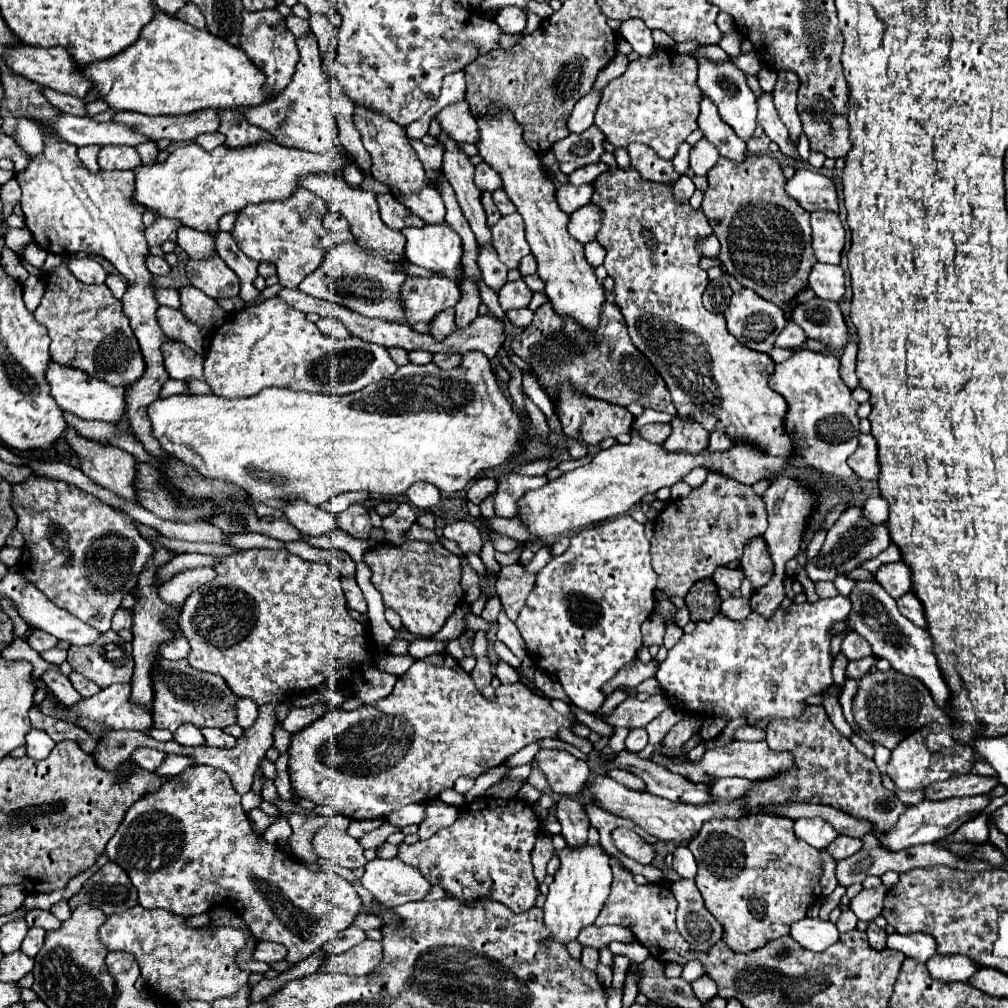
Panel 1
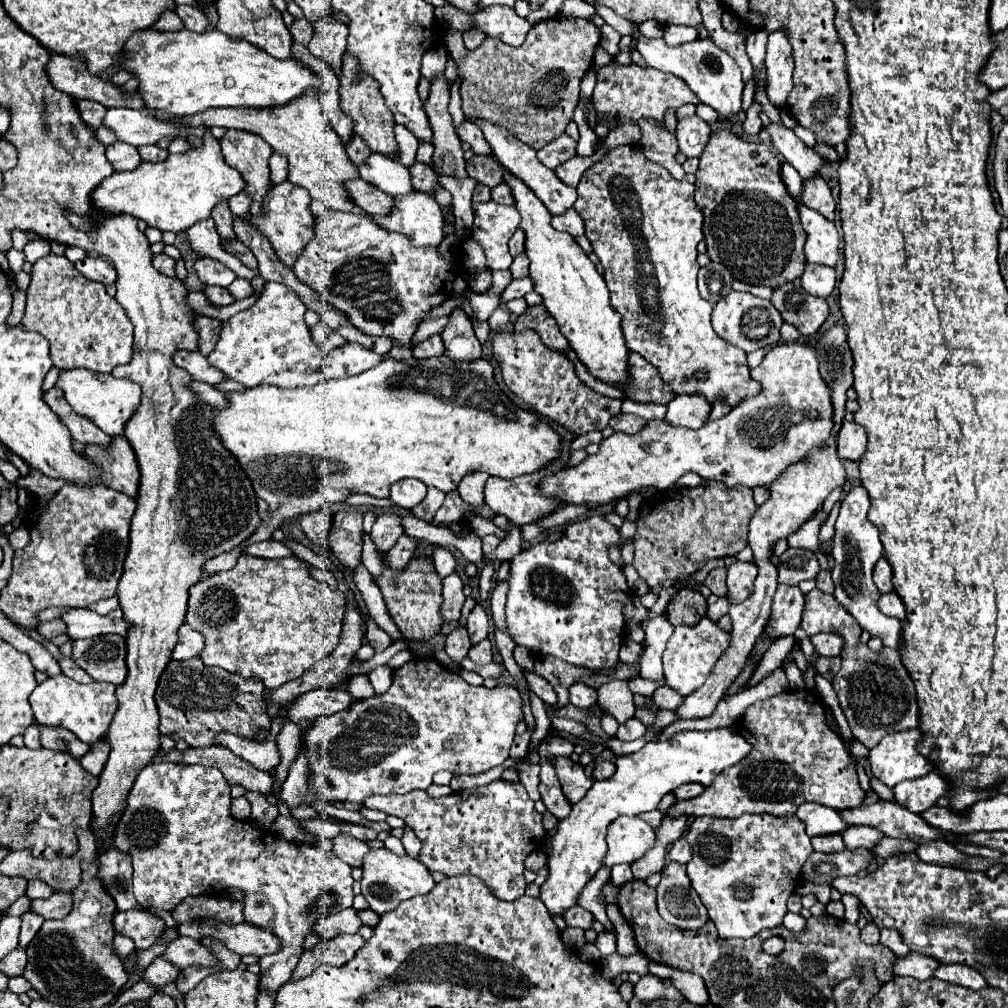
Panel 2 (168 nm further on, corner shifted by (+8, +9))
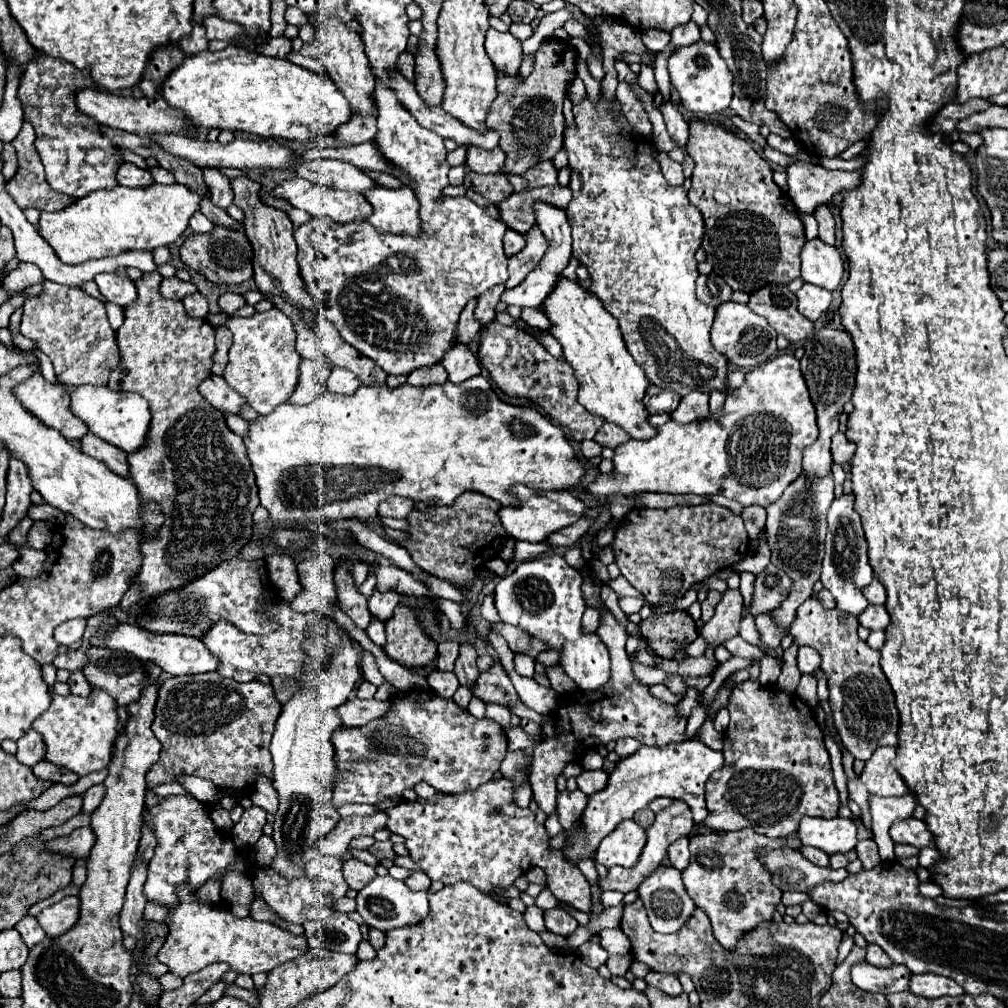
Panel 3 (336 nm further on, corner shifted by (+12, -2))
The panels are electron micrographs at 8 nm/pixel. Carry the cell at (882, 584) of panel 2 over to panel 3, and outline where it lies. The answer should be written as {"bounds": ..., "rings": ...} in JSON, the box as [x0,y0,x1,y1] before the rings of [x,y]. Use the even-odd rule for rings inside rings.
{"bounds":[863,578,887,604],"rings":[[[877,578],[867,588],[863,588],[863,596],[869,600],[869,604],[885,604],[885,598],[887,598],[885,588]]]}

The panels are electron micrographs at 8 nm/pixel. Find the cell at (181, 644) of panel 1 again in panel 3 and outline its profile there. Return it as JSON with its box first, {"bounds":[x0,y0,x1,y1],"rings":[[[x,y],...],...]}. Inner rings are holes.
{"bounds":[107,622,219,676],"rings":[[[125,622],[125,624],[117,626],[111,634],[107,634],[107,648],[135,654],[145,662],[157,664],[163,672],[167,672],[171,676],[201,674],[201,672],[213,672],[219,668],[219,660],[215,656],[211,656],[211,652],[207,650],[207,646],[201,640],[187,638],[181,634],[151,634],[133,622]]]}

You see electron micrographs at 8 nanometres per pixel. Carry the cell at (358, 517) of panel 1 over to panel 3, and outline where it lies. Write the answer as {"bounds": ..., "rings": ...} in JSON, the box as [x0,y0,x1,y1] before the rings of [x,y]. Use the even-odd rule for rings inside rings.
{"bounds":[335,568,371,630],"rings":[[[345,568],[335,570],[335,590],[339,596],[339,608],[355,622],[357,628],[365,630],[371,622],[371,614],[367,610],[367,600],[353,586],[353,578]]]}

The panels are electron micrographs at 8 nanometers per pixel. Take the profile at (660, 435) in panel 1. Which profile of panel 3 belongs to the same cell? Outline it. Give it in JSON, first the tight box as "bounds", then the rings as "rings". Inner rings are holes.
{"bounds":[595,422,629,448],"rings":[[[605,422],[599,432],[595,434],[595,440],[601,444],[601,446],[609,446],[609,448],[617,448],[621,444],[625,444],[629,440],[629,436],[623,432],[623,428],[611,424],[611,422]]]}

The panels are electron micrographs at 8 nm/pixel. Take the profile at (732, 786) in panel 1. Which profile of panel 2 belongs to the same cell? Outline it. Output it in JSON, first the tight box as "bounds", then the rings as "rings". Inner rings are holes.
{"bounds":[675,783,705,799],"rings":[[[685,783],[675,789],[675,795],[677,795],[677,799],[693,799],[693,797],[701,795],[703,791],[705,791],[705,785],[701,785],[701,783]]]}

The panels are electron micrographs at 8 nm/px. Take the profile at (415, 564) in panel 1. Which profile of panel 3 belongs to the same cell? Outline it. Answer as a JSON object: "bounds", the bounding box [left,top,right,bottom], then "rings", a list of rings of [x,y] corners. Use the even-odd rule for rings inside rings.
{"bounds":[385,606,437,668],"rings":[[[397,606],[391,620],[385,622],[387,656],[407,668],[427,668],[437,656],[437,644],[423,632],[415,610]]]}

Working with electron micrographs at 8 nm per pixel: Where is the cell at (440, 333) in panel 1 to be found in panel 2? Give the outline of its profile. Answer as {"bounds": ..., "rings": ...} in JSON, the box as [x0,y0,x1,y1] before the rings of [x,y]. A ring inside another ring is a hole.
{"bounds":[413,333,445,359],"rings":[[[435,333],[431,337],[427,337],[423,343],[419,343],[415,349],[413,349],[413,357],[417,359],[427,359],[427,357],[439,357],[443,355],[445,347],[443,347],[443,341],[441,341],[441,335]]]}

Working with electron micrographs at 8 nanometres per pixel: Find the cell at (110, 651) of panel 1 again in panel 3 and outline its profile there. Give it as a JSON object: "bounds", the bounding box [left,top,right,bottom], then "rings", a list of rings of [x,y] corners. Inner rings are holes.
{"bounds":[83,648,149,706],"rings":[[[89,648],[87,656],[89,664],[85,666],[83,674],[91,686],[105,690],[117,704],[123,706],[139,700],[149,678],[143,662],[137,656],[109,648]]]}

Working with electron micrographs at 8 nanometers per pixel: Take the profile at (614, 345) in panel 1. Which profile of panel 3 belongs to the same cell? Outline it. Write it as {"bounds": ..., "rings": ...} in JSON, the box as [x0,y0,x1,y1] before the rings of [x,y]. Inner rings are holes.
{"bounds":[645,386,681,414],"rings":[[[649,386],[647,394],[645,394],[645,408],[649,414],[661,414],[661,412],[673,412],[679,406],[681,396],[673,390],[665,390],[665,388],[657,388],[657,386]]]}

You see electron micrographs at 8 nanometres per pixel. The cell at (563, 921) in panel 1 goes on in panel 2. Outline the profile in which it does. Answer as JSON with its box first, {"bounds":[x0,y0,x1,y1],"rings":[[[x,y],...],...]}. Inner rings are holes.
{"bounds":[539,727,753,917],"rings":[[[721,727],[713,731],[681,731],[667,741],[649,741],[641,751],[619,757],[615,763],[615,777],[595,781],[589,793],[573,805],[571,815],[559,821],[555,835],[549,835],[543,843],[543,851],[549,857],[549,875],[541,885],[539,899],[545,903],[549,913],[561,917],[567,909],[579,903],[583,887],[595,877],[607,855],[605,831],[611,821],[621,815],[635,817],[657,809],[661,797],[683,783],[711,785],[721,771],[743,761],[751,749],[753,745],[737,733],[735,727]]]}

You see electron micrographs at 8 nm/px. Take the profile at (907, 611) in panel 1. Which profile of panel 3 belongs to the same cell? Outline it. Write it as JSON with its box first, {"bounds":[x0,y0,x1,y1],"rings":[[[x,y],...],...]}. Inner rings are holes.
{"bounds":[859,606,889,630],"rings":[[[867,606],[859,616],[859,624],[869,630],[885,630],[889,624],[889,614],[885,606]]]}

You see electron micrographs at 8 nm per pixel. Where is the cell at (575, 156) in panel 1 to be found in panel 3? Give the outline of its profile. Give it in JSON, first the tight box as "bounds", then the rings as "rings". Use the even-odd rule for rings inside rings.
{"bounds":[523,162,557,188],"rings":[[[543,162],[531,168],[531,172],[523,174],[527,188],[541,188],[541,186],[553,186],[557,184],[557,168],[553,162]]]}

